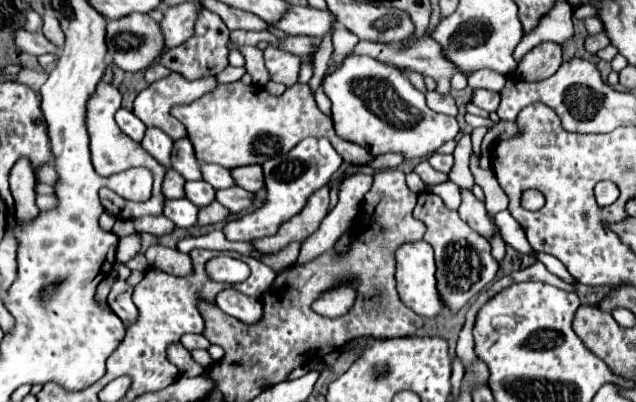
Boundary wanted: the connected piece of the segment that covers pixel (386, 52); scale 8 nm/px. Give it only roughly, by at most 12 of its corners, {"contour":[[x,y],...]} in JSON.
{"contour":[[429,36],[417,46],[361,40],[353,54],[369,54],[379,62],[417,70],[449,94],[459,72],[441,46]]}

